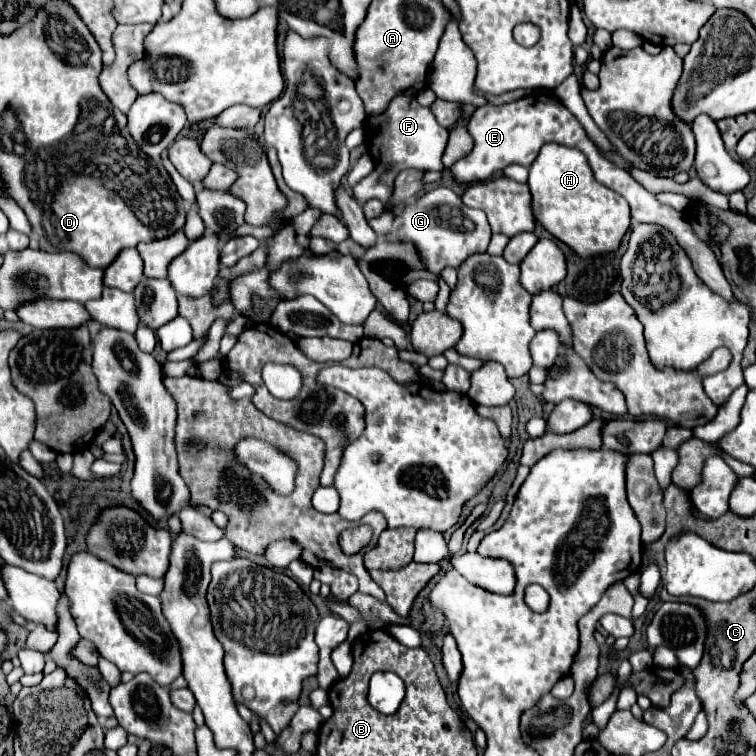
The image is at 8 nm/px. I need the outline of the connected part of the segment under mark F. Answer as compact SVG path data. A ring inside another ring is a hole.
M404 94L394 96L394 100L390 100L388 108L382 114L370 114L366 118L364 132L366 132L364 144L374 160L374 170L352 188L354 198L360 204L364 204L370 198L378 198L380 202L386 202L392 194L396 176L406 168L416 168L422 172L434 172L444 168L440 158L446 148L448 130L436 122L430 108L420 106L418 100L412 96L404 96Z

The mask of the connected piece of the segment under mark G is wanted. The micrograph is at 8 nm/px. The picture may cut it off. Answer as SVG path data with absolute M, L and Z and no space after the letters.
M434 188L420 198L406 202L396 218L388 242L412 242L420 256L420 262L430 274L440 274L444 268L458 268L466 258L474 254L482 254L490 242L490 224L482 210L468 208L460 196L456 196L450 188Z

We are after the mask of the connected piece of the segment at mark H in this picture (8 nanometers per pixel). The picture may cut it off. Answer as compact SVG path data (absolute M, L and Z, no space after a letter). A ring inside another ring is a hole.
M546 144L530 166L528 186L532 194L534 218L560 242L570 246L580 258L594 258L618 250L630 226L630 208L626 200L600 184L584 154L576 148Z

